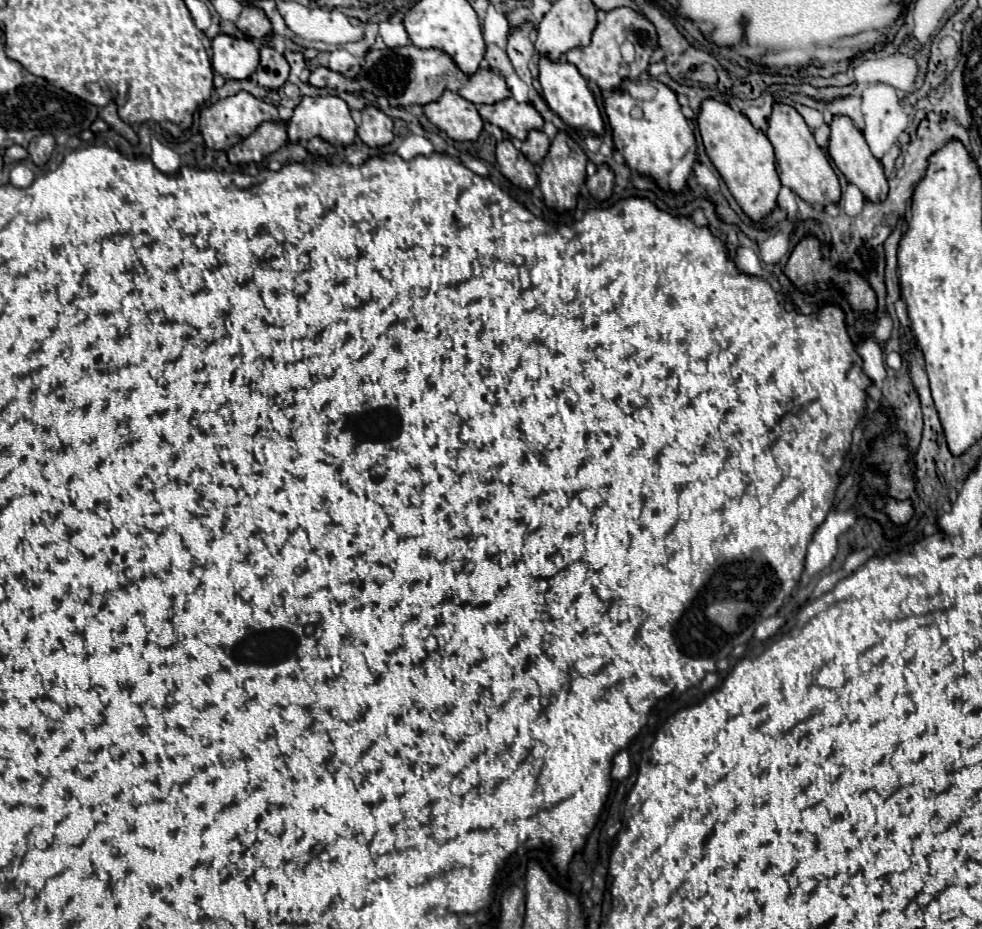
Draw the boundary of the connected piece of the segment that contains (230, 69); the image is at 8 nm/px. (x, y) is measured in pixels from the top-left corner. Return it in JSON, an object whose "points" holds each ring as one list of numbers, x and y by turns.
{"points":[[220,33,212,39,212,51,214,71,226,79,248,79,260,63,258,47,246,37,238,39]]}

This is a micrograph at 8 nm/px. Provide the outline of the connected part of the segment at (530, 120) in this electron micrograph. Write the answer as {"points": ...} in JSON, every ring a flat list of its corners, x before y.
{"points":[[512,97,492,103,492,105,480,105,478,111,482,119,498,125,502,131,506,131,508,135,516,139,524,139,524,135,532,127,542,129,544,125,544,119,530,103,518,103]]}

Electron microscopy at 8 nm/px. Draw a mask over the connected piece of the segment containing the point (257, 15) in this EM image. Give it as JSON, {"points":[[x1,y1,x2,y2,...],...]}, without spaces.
{"points":[[246,5,236,21,236,27,250,39,254,37,264,37,270,33,270,19,266,17,266,13,256,7,256,5]]}

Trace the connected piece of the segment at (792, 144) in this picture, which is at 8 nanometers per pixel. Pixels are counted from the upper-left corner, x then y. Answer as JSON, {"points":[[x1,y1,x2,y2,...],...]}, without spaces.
{"points":[[774,103,770,119,768,119,766,135,776,151,776,171,780,175,782,185,790,187,794,193,798,193,808,203,820,203,820,205,838,203,838,199,840,199,838,177,836,177,826,153,814,141,810,127,806,125,802,115,792,105]]}

